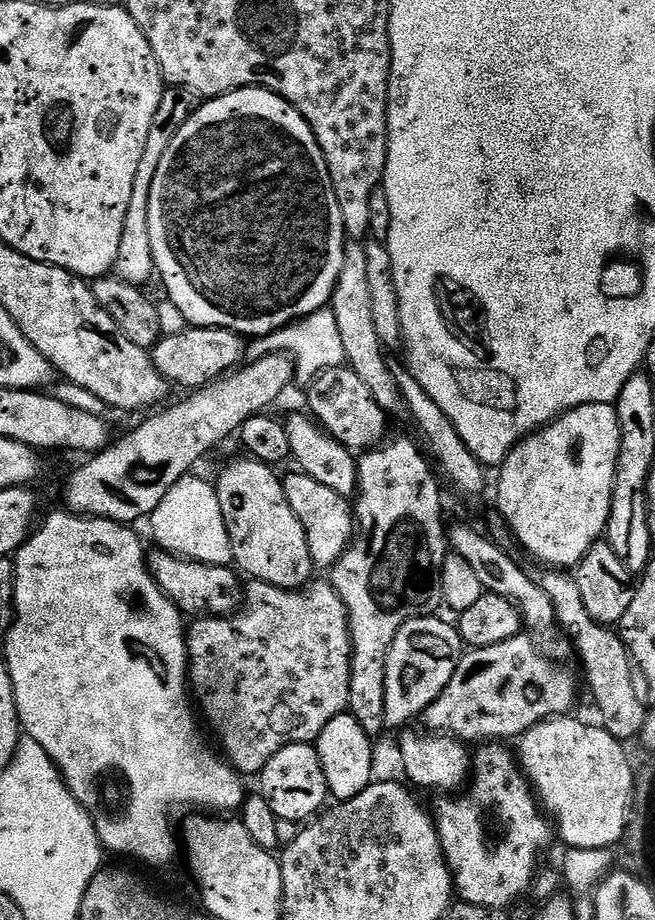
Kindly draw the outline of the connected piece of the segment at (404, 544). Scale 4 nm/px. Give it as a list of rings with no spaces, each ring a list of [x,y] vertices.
[[[391,440],[359,457],[356,470],[359,496],[354,504],[358,531],[342,558],[330,569],[332,589],[346,606],[348,625],[352,630],[352,674],[347,711],[373,738],[379,737],[379,732],[386,728],[386,662],[390,646],[406,622],[415,616],[431,616],[441,611],[439,608],[444,604],[442,568],[450,554],[449,525],[444,524],[444,500],[427,458],[414,441]]]

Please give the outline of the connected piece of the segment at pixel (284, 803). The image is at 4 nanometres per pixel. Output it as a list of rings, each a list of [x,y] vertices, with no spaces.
[[[291,744],[278,750],[278,754],[274,754],[274,758],[270,758],[258,773],[259,780],[259,795],[270,802],[270,810],[274,810],[285,825],[311,821],[330,800],[326,774],[322,774],[322,762],[312,744]]]

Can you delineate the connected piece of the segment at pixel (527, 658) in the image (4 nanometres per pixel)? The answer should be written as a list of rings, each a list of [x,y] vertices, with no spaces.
[[[527,635],[465,651],[446,690],[442,690],[440,697],[424,711],[423,727],[433,734],[447,734],[465,742],[508,742],[511,736],[519,738],[543,720],[569,715],[576,704],[575,678],[566,669],[559,668],[554,661],[536,652],[536,644],[531,640],[533,637]]]

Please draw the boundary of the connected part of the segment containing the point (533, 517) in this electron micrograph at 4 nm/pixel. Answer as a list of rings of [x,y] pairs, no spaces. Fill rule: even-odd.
[[[587,404],[564,412],[545,428],[531,432],[508,453],[498,468],[500,481],[496,484],[496,492],[500,497],[496,504],[509,531],[536,559],[533,561],[557,570],[575,569],[582,557],[605,535],[619,453],[620,427],[612,404]]]

